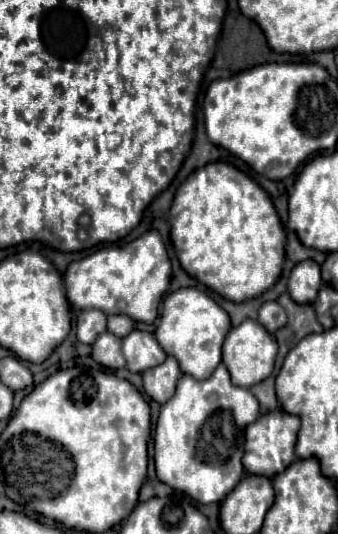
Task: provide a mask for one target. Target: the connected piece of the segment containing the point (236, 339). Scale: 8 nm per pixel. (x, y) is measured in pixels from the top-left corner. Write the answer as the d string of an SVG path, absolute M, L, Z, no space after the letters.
M253 319L243 321L239 327L233 327L223 343L223 363L229 369L231 381L239 387L251 387L261 383L273 373L273 363L277 357L277 343L275 339Z

